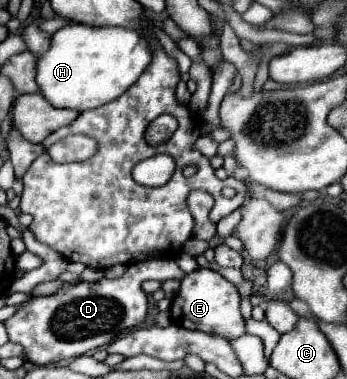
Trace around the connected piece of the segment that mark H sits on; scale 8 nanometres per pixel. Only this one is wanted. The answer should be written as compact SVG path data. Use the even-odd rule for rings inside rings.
M71 24L57 30L51 36L51 44L45 54L37 54L37 84L43 98L55 108L69 108L83 112L85 108L99 108L119 98L149 66L151 50L147 42L127 28L93 28L83 24Z

